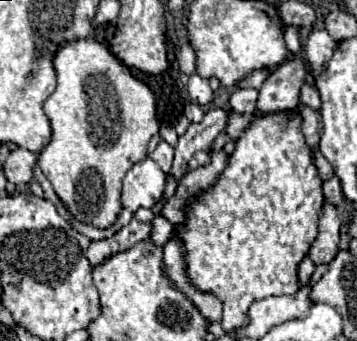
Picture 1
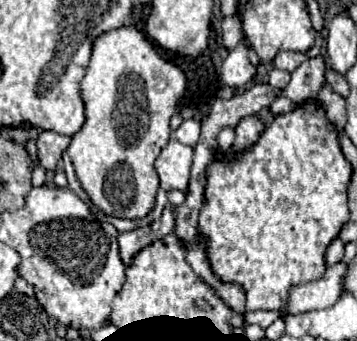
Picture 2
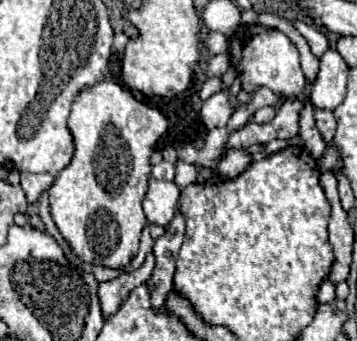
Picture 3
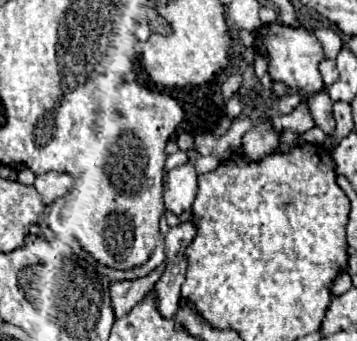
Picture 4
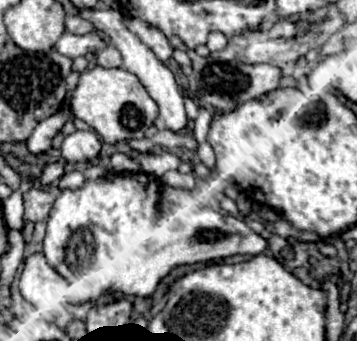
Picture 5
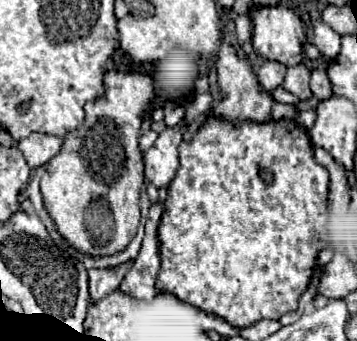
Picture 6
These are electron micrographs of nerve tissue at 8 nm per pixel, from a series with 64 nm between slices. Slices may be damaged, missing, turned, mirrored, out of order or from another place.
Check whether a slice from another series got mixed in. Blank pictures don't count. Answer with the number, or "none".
5

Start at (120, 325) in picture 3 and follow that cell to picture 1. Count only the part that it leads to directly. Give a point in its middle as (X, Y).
(142, 312)

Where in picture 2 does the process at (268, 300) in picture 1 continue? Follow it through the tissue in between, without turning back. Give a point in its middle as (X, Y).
(321, 295)

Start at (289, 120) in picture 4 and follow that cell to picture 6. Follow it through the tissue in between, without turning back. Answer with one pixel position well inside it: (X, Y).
(280, 95)

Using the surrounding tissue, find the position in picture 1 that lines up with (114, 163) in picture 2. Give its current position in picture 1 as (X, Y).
(85, 178)

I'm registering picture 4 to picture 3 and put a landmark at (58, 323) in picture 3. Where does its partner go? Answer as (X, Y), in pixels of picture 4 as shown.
(70, 308)

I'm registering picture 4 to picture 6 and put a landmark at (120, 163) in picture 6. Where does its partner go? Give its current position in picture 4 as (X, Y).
(140, 186)

